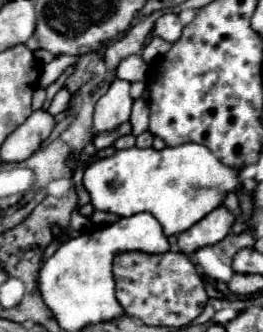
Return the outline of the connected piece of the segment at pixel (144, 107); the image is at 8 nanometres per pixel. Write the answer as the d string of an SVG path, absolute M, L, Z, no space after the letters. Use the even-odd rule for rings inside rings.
M139 97L133 105L133 113L131 113L131 125L133 125L133 133L143 133L149 125L149 103Z

